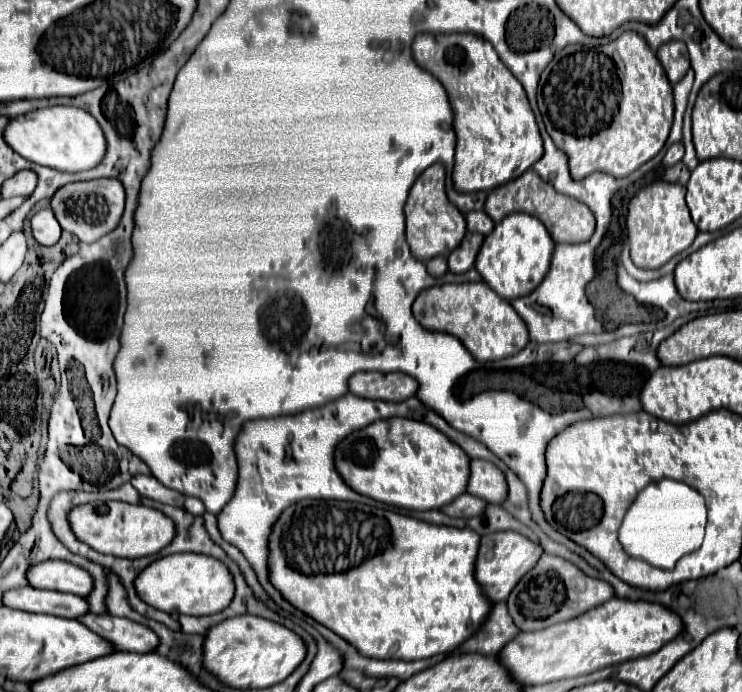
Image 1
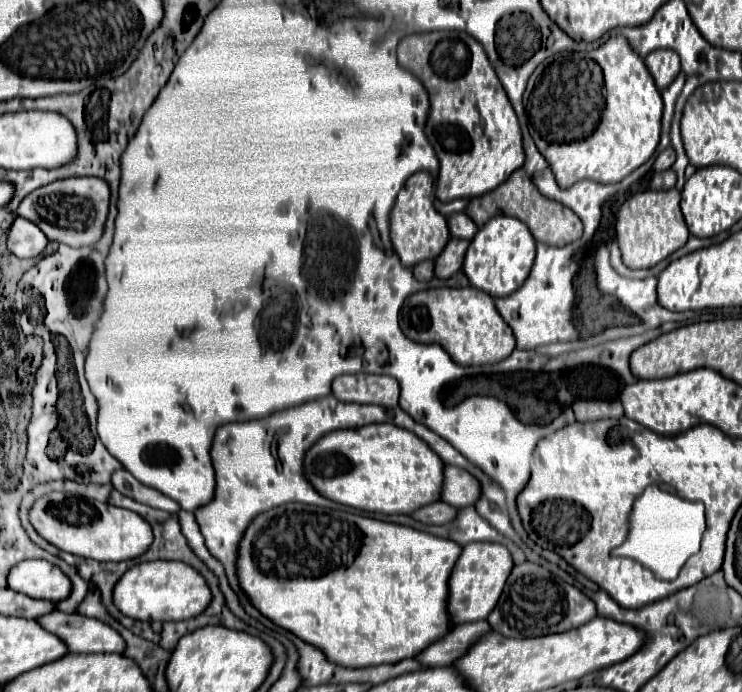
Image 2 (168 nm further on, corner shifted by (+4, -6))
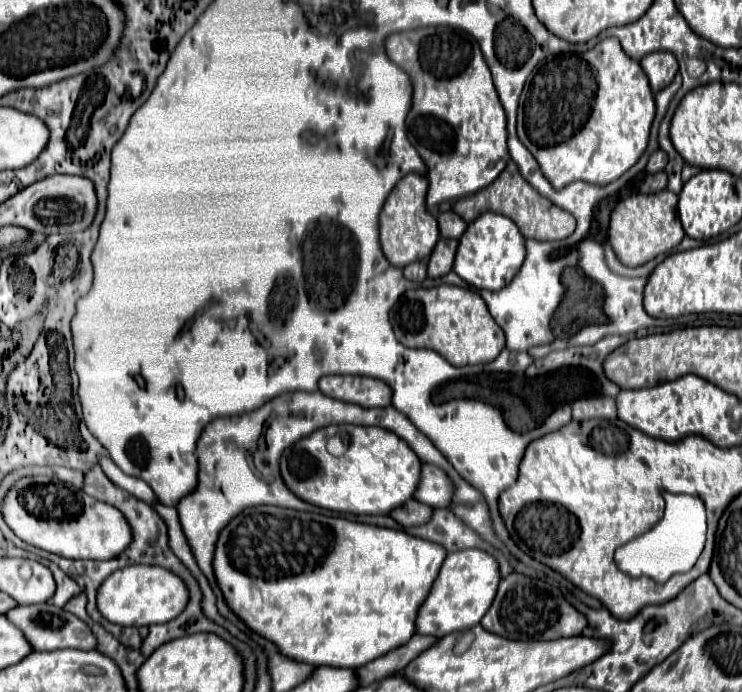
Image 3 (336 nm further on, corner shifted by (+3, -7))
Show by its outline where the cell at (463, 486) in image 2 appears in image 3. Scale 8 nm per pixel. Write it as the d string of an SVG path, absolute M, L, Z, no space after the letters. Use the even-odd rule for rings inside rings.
M424 463L420 487L414 499L440 509L450 503L450 493L454 493L454 481L450 481L450 477L446 477L446 473L442 473L442 469L438 469L436 465Z

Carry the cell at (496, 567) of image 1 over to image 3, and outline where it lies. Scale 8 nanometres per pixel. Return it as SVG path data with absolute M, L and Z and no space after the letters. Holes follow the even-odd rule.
M462 549L462 553L448 553L428 599L422 603L418 611L416 633L444 637L448 633L466 631L478 625L496 597L498 583L500 583L498 563L490 553L480 549Z

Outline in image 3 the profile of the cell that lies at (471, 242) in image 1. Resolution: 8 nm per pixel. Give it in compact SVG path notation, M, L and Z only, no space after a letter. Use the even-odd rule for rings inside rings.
M440 239L438 245L434 247L428 263L428 277L438 279L444 277L446 273L452 271L454 265L454 253L458 251L458 241L456 239Z

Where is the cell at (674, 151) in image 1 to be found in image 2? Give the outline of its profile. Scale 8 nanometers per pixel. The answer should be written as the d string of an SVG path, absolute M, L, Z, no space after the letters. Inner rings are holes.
M667 146L667 148L657 156L657 160L655 160L655 164L653 164L653 170L655 170L655 172L669 170L669 168L673 166L673 160L675 160L675 152L673 152L671 146Z

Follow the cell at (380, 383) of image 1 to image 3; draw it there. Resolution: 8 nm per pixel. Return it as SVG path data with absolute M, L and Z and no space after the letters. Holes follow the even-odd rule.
M328 375L318 383L320 391L330 391L338 401L356 403L362 407L386 407L392 403L392 389L380 379L360 375Z

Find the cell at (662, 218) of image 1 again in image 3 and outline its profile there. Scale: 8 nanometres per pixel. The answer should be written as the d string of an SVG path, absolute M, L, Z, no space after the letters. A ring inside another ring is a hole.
M668 189L652 193L652 195L632 195L616 205L612 211L612 221L610 221L610 231L608 231L608 241L616 253L616 257L628 265L628 267L638 267L654 257L672 251L682 239L684 239L684 229L682 223L678 221L678 195L670 193Z

